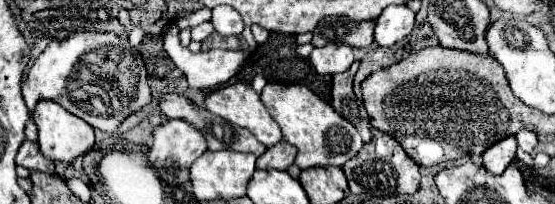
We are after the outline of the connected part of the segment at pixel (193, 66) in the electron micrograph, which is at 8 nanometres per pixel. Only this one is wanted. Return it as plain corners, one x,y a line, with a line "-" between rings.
176,24
164,32
164,50
184,72
192,88
206,90
228,82
246,60
246,54
242,50
208,50
192,54
188,48
180,46
178,34
180,30

